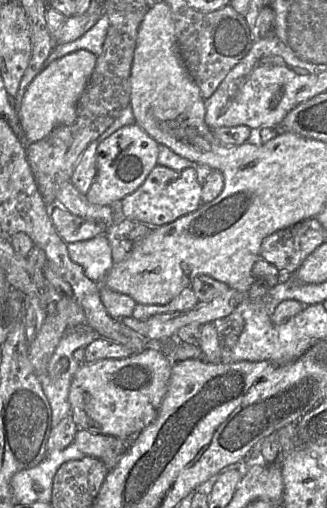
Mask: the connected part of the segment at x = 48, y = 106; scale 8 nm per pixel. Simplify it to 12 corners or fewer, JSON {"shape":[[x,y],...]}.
{"shape":[[86,50],[40,71],[18,111],[26,143],[76,119]]}

